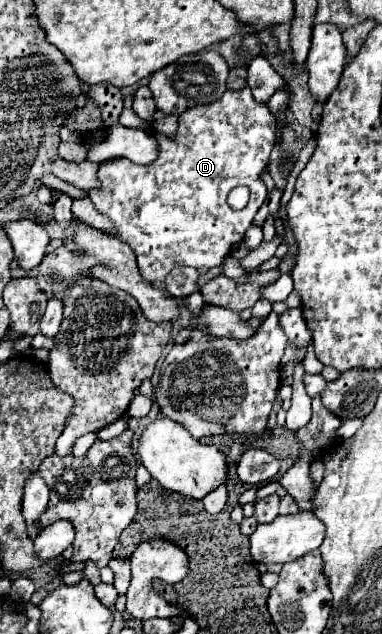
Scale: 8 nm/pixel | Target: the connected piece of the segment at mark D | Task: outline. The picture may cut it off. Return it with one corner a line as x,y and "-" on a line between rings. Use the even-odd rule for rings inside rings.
244,86
242,90
226,90
222,98
214,100
214,104
186,108
186,112
178,116
176,134
166,136
158,130
152,130
152,134
158,142
158,158
152,164
140,166
126,158
104,160
96,172
100,186
88,190
88,196
98,212
110,218
116,236
134,250
140,274
150,284
164,282
170,270
176,266
220,266
232,252
234,244
244,240
256,210
262,206
268,194
262,172
268,170
270,152
276,144
276,122
268,112
268,106
256,102
250,86
-
236,186
250,188
250,200
244,210
232,210
226,204
228,192

